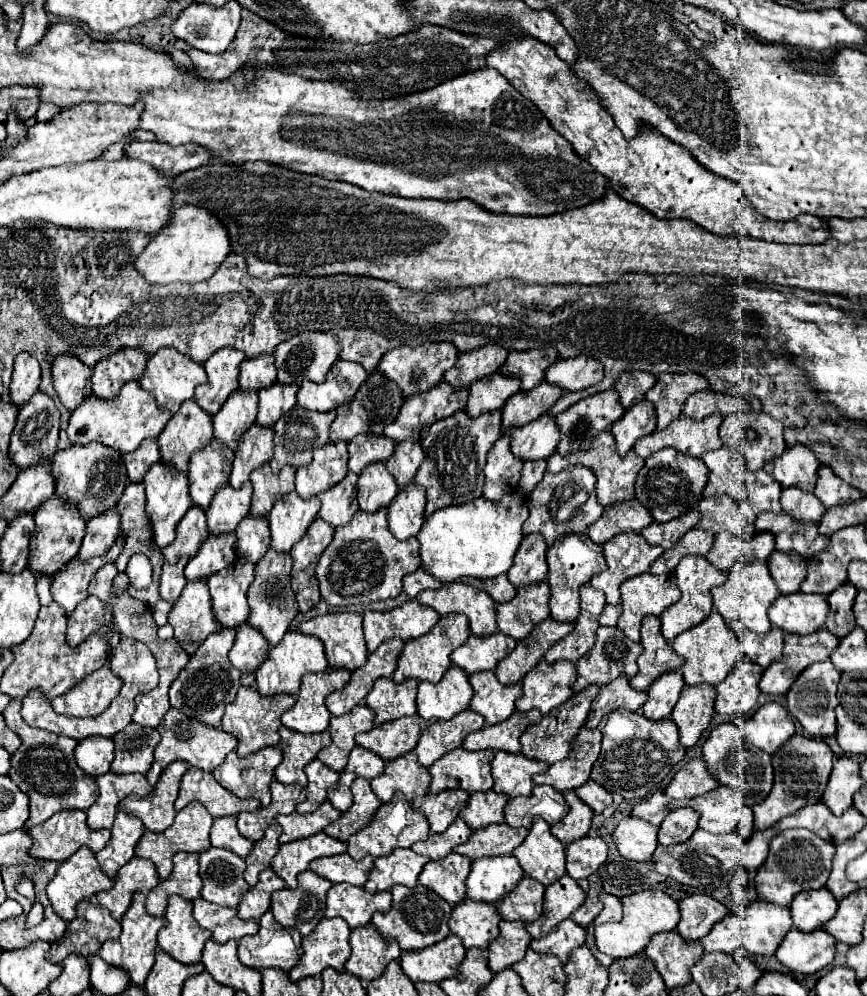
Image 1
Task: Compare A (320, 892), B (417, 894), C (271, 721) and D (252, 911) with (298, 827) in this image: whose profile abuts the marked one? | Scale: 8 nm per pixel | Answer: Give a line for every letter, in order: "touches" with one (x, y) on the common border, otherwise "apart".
A: apart
B: apart
C: apart
D: apart

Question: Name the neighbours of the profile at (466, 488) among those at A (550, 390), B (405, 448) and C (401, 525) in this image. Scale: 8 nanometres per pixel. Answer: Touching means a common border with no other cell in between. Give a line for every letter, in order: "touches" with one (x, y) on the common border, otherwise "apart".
A: touches (501, 421)
B: touches (422, 460)
C: touches (425, 496)

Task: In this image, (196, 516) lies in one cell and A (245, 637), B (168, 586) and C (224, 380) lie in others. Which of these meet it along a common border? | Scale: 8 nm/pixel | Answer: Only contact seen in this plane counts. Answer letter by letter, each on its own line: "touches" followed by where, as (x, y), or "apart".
A: apart
B: touches (177, 559)
C: apart

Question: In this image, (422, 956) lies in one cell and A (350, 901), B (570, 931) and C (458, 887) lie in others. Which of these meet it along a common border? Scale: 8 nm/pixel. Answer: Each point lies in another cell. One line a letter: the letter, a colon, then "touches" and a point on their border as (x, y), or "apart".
A: apart
B: apart
C: apart

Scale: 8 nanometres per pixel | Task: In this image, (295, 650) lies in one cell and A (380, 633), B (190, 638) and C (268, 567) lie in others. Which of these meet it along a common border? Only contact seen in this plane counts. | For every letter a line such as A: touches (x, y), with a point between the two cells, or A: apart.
A: apart
B: apart
C: touches (281, 639)

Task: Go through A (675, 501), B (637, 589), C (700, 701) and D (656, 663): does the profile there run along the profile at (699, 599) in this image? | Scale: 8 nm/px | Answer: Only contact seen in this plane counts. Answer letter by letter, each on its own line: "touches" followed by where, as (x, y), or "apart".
A: apart
B: touches (678, 598)
C: apart
D: touches (662, 632)

